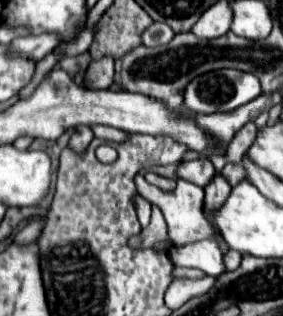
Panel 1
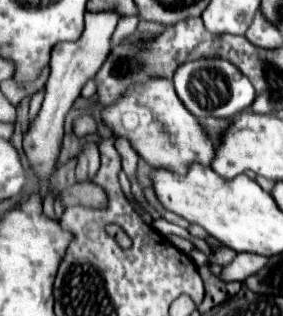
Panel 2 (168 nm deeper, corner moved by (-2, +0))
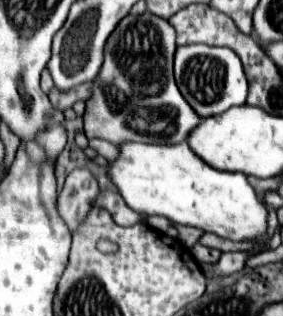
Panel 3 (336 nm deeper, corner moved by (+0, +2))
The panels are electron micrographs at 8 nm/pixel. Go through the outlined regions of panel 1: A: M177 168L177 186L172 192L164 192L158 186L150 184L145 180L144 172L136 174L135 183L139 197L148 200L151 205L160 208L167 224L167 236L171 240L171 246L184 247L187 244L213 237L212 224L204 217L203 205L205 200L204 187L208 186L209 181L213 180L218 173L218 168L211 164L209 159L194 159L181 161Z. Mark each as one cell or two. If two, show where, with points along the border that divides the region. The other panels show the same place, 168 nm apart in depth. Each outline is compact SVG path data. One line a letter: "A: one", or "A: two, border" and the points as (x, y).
A: two, border (179, 179), (187, 179), (202, 188)

